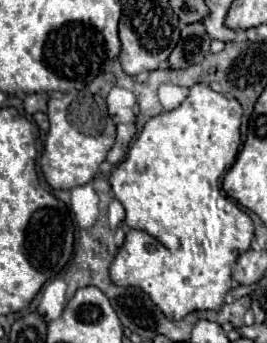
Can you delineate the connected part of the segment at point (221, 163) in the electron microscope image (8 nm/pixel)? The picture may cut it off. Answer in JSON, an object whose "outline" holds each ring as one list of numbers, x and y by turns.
{"outline":[[195,84,179,108,161,112,147,120,139,138,131,144,123,164,117,164,109,176,115,198,125,208,123,226,127,224,127,228,131,228,127,230,125,244,119,248,111,264,111,278,119,286,139,286,169,320,181,320,193,310,219,310,233,284,231,266,237,256,251,246,251,218,221,192,221,176,227,166,235,162,241,146,241,116,243,108,235,98,213,92,209,84]]}

